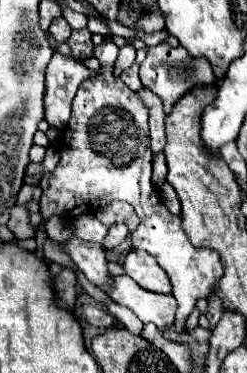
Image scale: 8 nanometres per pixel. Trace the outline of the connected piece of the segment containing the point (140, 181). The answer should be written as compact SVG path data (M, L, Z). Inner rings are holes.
M103 40L99 46L93 48L93 56L101 62L101 68L99 68L95 78L87 78L79 86L79 92L73 100L71 120L69 120L69 124L63 132L61 160L57 164L57 168L49 174L49 188L39 198L39 212L41 212L45 222L51 216L59 216L65 221L69 221L83 213L90 214L92 210L97 210L100 206L107 205L107 202L113 202L113 200L129 202L135 208L135 212L141 220L137 232L131 234L133 248L143 248L145 252L149 252L157 260L157 264L167 272L167 276L171 280L171 296L177 300L175 332L185 334L185 322L187 322L189 314L193 312L195 302L199 298L207 298L213 292L213 284L221 278L223 268L221 268L217 252L213 252L209 248L195 248L189 242L189 238L185 236L185 232L181 228L181 218L173 216L171 212L165 212L165 208L163 208L163 204L157 196L157 190L151 184L151 152L149 152L147 108L141 102L137 92L129 90L119 78L113 76L113 64L117 60L117 52L119 52L119 48L109 40ZM79 158L89 158L89 164L81 172L79 172Z

